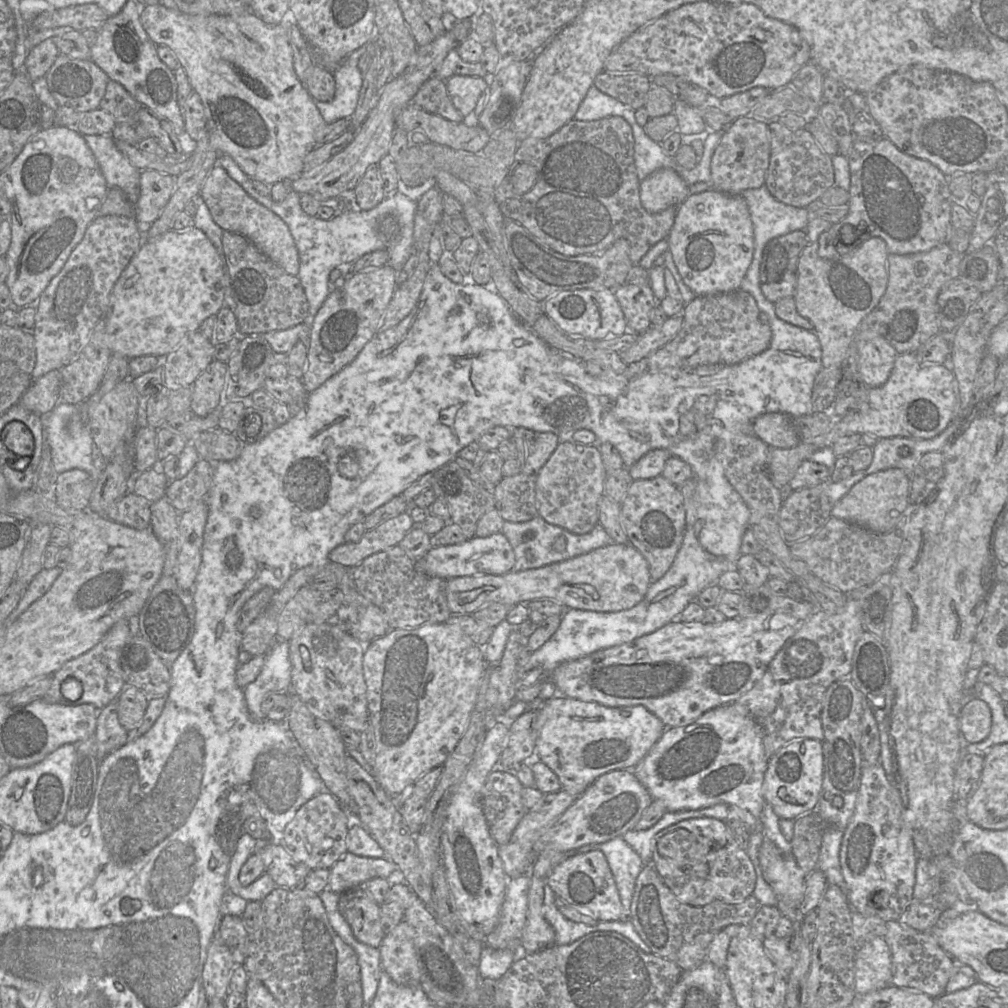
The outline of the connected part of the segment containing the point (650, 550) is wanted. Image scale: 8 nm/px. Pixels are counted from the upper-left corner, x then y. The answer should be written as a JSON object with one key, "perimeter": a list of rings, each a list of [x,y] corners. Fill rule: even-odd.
{"perimeter":[[[661,475],[634,480],[620,506],[628,543],[647,560],[651,581],[660,579],[672,565],[684,537],[686,512],[679,487]]]}

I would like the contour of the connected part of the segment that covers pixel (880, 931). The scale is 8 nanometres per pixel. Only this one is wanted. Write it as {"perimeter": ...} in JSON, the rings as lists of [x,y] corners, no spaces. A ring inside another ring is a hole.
{"perimeter":[[[855,910],[852,914],[854,940],[857,949],[873,937],[881,937],[889,946],[892,960],[890,985],[917,990],[931,998],[945,993],[949,979],[957,971],[958,964],[937,943],[931,932],[920,932],[898,920],[886,920],[878,916],[866,916]]]}

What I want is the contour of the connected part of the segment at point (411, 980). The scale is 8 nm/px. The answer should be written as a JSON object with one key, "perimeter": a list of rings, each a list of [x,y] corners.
{"perimeter":[[[401,922],[386,933],[379,947],[383,970],[399,985],[420,985],[414,938],[414,928]]]}

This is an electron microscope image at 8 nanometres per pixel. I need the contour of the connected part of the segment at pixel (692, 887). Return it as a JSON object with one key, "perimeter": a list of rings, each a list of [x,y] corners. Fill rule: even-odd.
{"perimeter":[[[690,818],[659,831],[651,841],[652,865],[676,898],[685,904],[703,907],[715,900],[739,903],[753,895],[756,872],[723,821]]]}

